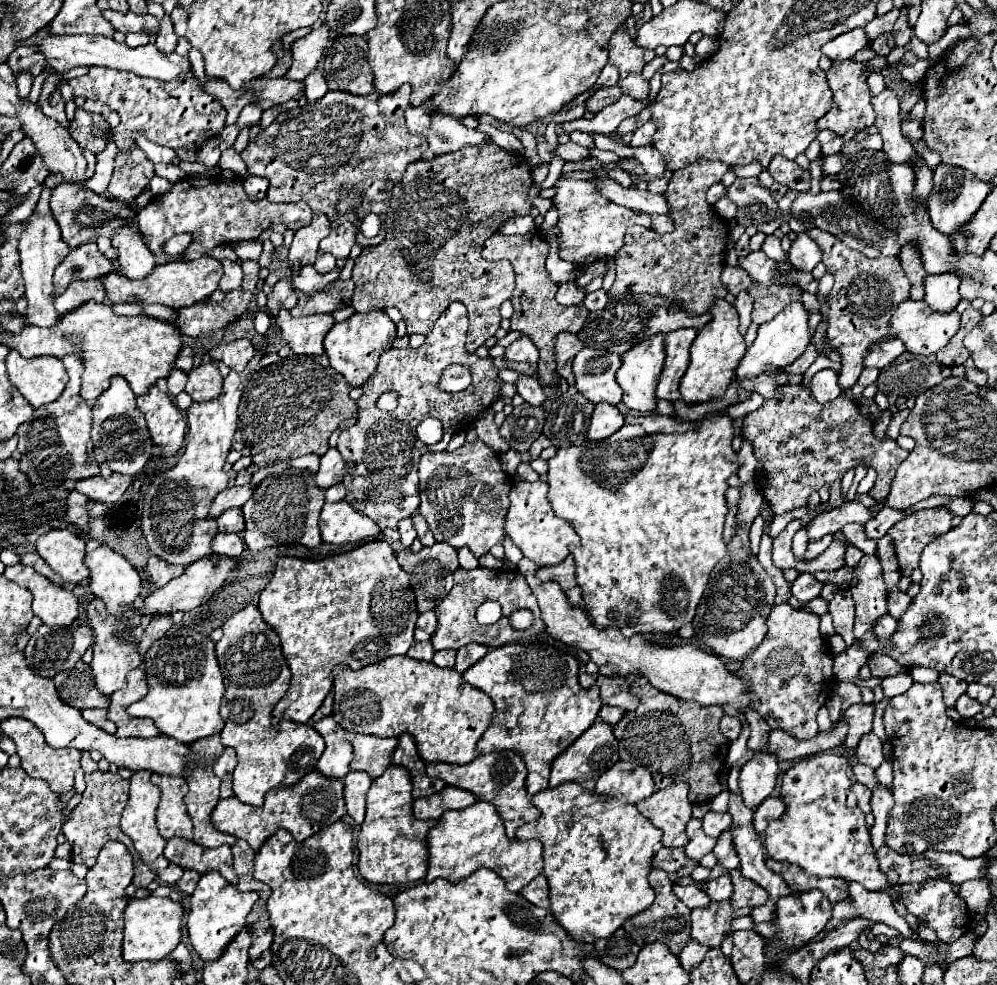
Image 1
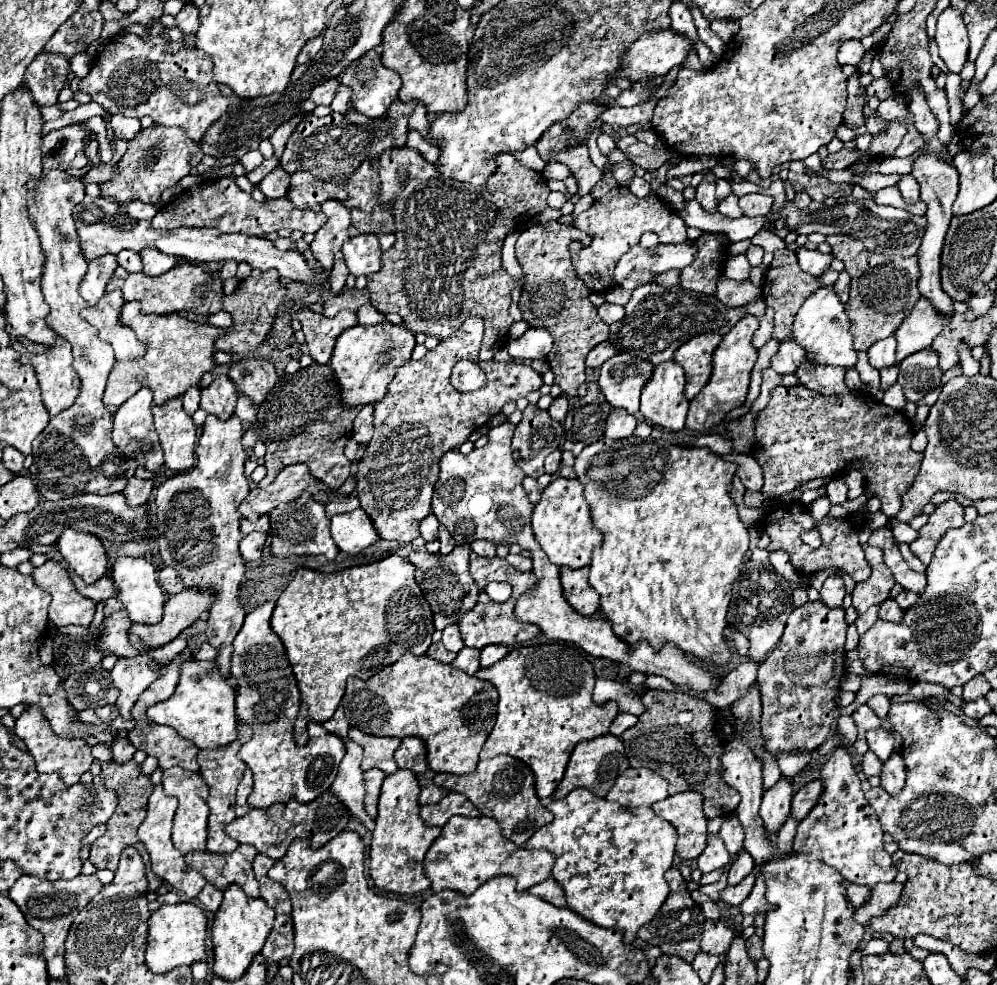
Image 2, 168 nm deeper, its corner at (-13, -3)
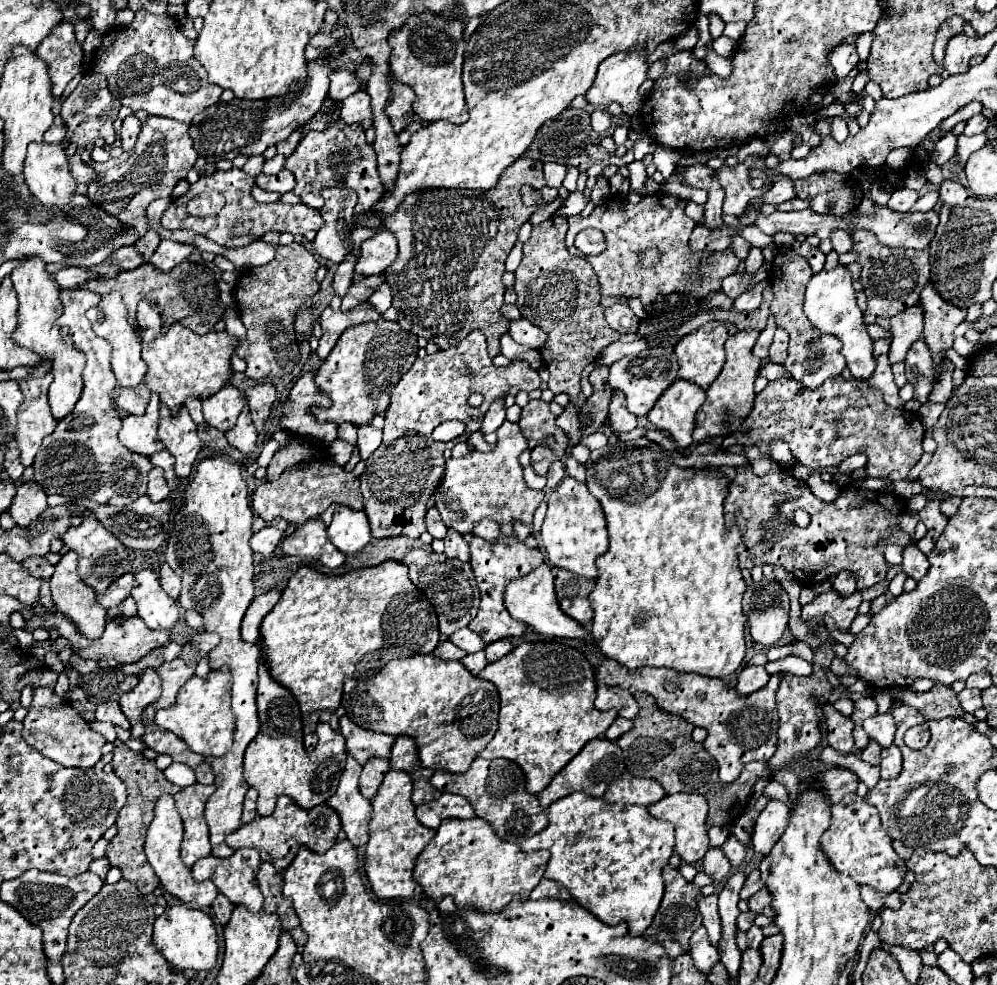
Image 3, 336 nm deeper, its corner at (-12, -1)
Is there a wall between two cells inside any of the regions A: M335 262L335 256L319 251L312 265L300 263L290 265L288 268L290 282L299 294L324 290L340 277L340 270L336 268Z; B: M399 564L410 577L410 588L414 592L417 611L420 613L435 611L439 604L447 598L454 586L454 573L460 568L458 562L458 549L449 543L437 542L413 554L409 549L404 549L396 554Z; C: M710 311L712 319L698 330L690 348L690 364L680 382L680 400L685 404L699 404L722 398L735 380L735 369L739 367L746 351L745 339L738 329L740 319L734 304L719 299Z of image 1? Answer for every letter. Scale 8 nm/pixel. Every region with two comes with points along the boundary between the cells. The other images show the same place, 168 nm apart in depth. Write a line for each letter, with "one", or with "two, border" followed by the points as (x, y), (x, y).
A: two, border (312, 264), (320, 273), (326, 273), (335, 268)
B: one
C: one

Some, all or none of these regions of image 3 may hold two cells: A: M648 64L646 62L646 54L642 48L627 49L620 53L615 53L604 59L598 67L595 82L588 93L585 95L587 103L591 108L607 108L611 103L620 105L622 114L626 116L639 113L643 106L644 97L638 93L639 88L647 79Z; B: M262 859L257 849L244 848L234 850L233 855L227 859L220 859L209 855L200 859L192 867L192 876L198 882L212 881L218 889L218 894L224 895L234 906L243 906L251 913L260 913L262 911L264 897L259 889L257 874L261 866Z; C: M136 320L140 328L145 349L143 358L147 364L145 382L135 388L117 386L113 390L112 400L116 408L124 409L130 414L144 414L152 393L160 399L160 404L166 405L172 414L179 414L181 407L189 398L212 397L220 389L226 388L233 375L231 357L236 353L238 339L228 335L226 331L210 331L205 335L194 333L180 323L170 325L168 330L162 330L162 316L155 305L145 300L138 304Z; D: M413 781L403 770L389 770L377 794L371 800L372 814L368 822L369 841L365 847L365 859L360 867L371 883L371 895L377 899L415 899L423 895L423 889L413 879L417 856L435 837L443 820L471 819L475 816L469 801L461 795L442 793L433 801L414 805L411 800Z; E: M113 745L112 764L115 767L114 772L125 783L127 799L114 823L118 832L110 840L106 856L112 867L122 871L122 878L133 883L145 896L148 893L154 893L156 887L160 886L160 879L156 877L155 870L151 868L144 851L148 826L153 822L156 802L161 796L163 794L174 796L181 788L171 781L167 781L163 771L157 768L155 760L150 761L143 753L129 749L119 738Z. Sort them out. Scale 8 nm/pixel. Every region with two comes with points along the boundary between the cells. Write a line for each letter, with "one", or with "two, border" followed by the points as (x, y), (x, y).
A: one
B: one
C: one
D: two, border (416, 806), (415, 816), (423, 824), (435, 830)
E: one

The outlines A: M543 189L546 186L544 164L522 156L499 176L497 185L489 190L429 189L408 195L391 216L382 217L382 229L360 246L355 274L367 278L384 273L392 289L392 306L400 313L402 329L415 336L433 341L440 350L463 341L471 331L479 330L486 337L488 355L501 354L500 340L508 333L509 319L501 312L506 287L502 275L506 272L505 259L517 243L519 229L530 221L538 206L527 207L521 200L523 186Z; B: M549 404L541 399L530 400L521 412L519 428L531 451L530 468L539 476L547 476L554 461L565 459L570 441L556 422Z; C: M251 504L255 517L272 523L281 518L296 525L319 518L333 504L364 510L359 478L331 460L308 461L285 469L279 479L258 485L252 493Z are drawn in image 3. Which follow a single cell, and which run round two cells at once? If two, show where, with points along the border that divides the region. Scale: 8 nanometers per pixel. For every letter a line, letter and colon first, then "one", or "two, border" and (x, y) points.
A: two, border (382, 229), (389, 230), (397, 241), (396, 257), (384, 272)
B: one
C: one

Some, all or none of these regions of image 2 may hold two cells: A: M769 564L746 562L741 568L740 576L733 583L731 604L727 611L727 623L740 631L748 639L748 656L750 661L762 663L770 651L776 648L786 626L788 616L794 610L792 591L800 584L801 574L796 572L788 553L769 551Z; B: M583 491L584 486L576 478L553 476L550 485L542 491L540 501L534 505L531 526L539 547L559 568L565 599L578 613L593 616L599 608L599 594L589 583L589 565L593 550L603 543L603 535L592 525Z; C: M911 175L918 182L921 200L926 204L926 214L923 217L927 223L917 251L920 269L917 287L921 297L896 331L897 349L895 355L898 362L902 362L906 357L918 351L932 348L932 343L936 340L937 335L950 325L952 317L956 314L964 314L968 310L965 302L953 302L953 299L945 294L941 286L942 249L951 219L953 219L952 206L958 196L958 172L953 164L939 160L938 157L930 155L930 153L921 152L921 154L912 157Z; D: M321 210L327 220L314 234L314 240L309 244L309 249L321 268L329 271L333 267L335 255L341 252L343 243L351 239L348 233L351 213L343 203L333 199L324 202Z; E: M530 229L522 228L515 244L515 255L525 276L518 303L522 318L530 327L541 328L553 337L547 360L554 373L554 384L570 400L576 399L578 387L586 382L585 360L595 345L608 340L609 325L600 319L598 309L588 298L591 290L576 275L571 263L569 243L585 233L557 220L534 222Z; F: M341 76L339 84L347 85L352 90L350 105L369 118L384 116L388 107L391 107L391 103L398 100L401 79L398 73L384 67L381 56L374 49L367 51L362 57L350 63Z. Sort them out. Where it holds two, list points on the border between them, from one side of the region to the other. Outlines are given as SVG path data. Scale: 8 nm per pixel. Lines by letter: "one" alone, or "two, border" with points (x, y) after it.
A: two, border (768, 564), (771, 564), (786, 577), (792, 589)
B: two, border (588, 566), (572, 568), (562, 565), (558, 567)
C: two, border (921, 296), (925, 296), (941, 313), (951, 313), (953, 302)
D: one
E: one
F: one

